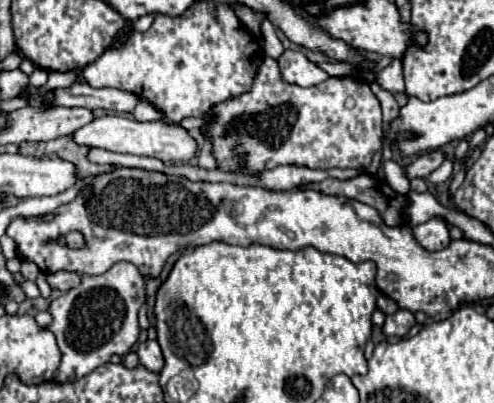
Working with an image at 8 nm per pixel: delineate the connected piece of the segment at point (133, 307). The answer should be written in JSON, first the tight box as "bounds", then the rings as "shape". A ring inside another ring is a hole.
{"bounds":[46,262,144,384],"shape":[[[118,262],[100,276],[80,276],[80,286],[70,288],[50,302],[52,322],[46,326],[56,336],[62,352],[56,384],[78,382],[98,366],[106,364],[112,354],[126,356],[138,340],[138,310],[144,304],[144,278],[130,262]]]}

